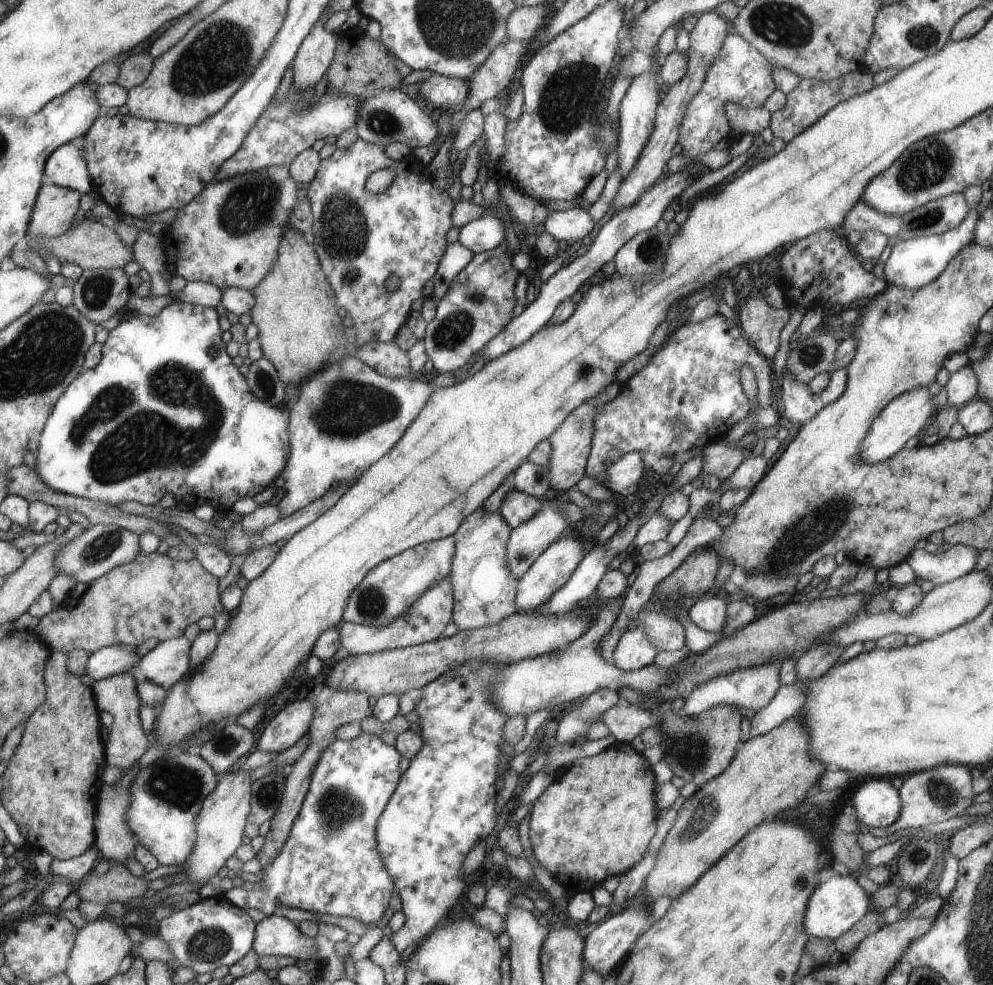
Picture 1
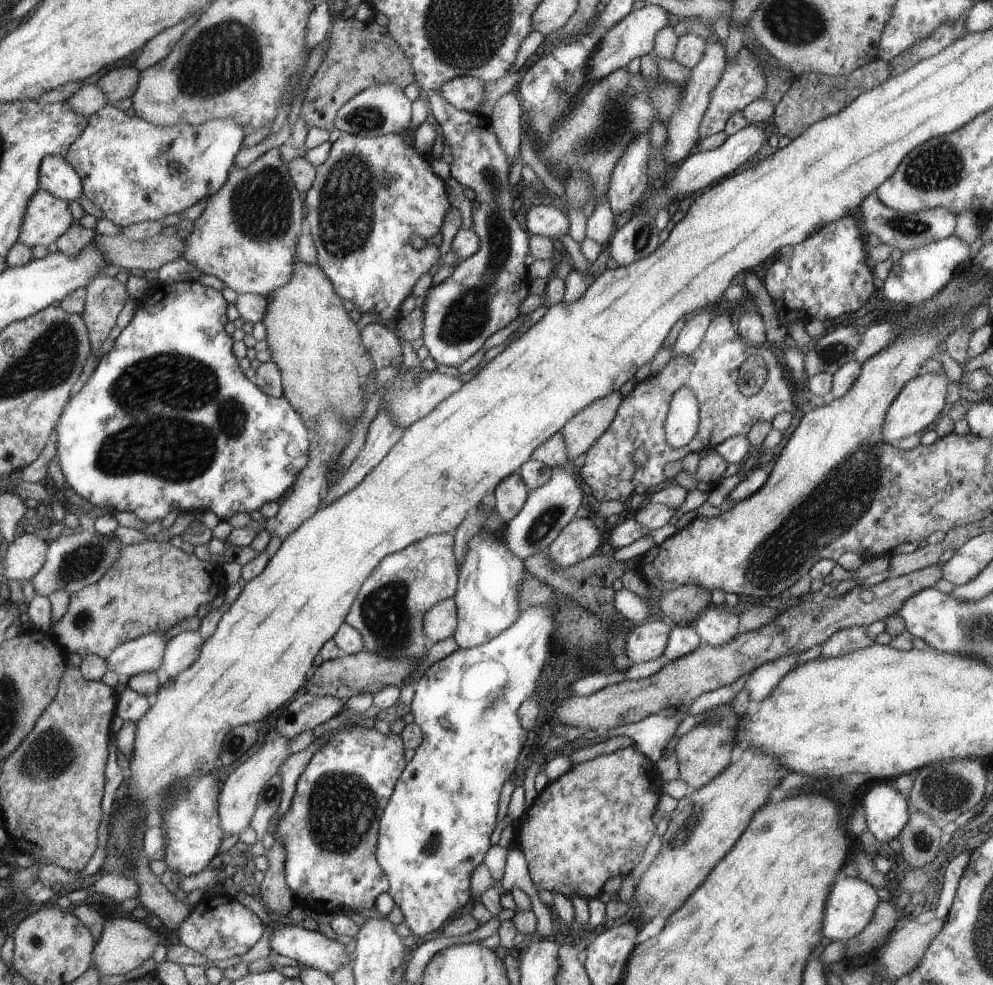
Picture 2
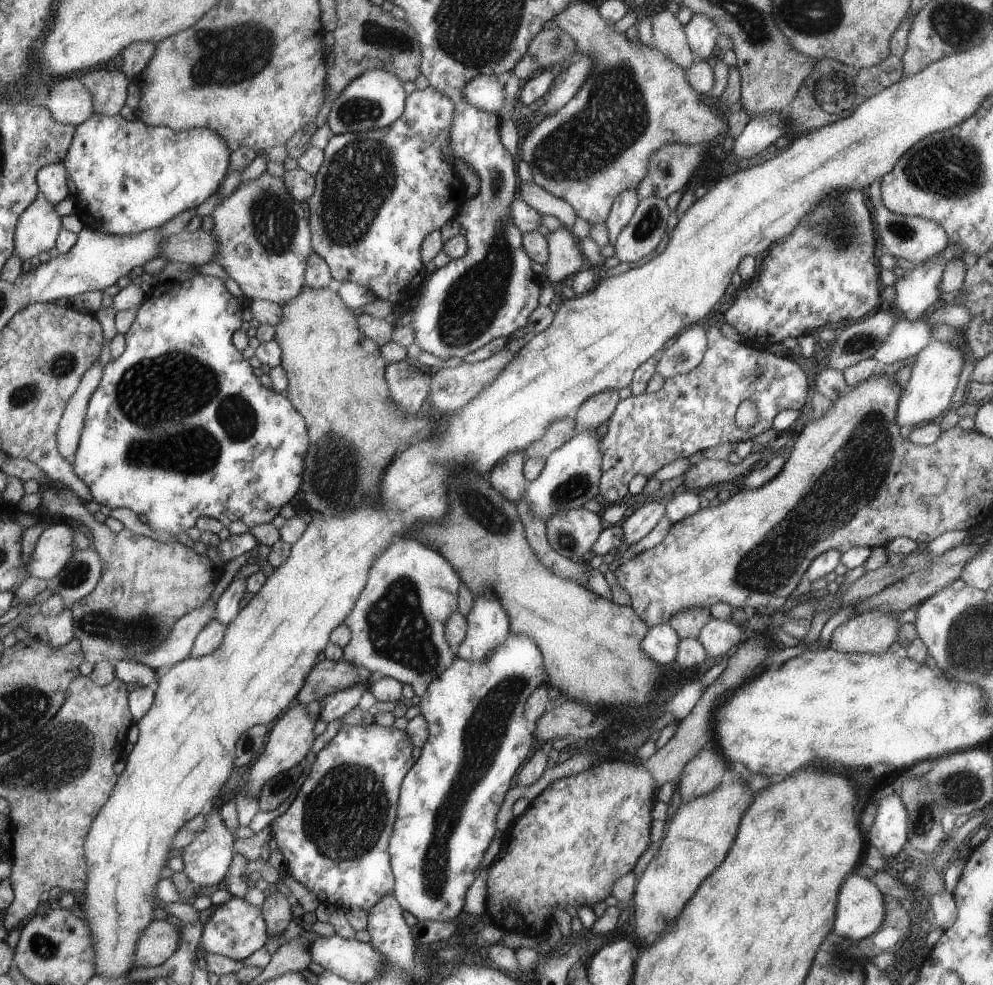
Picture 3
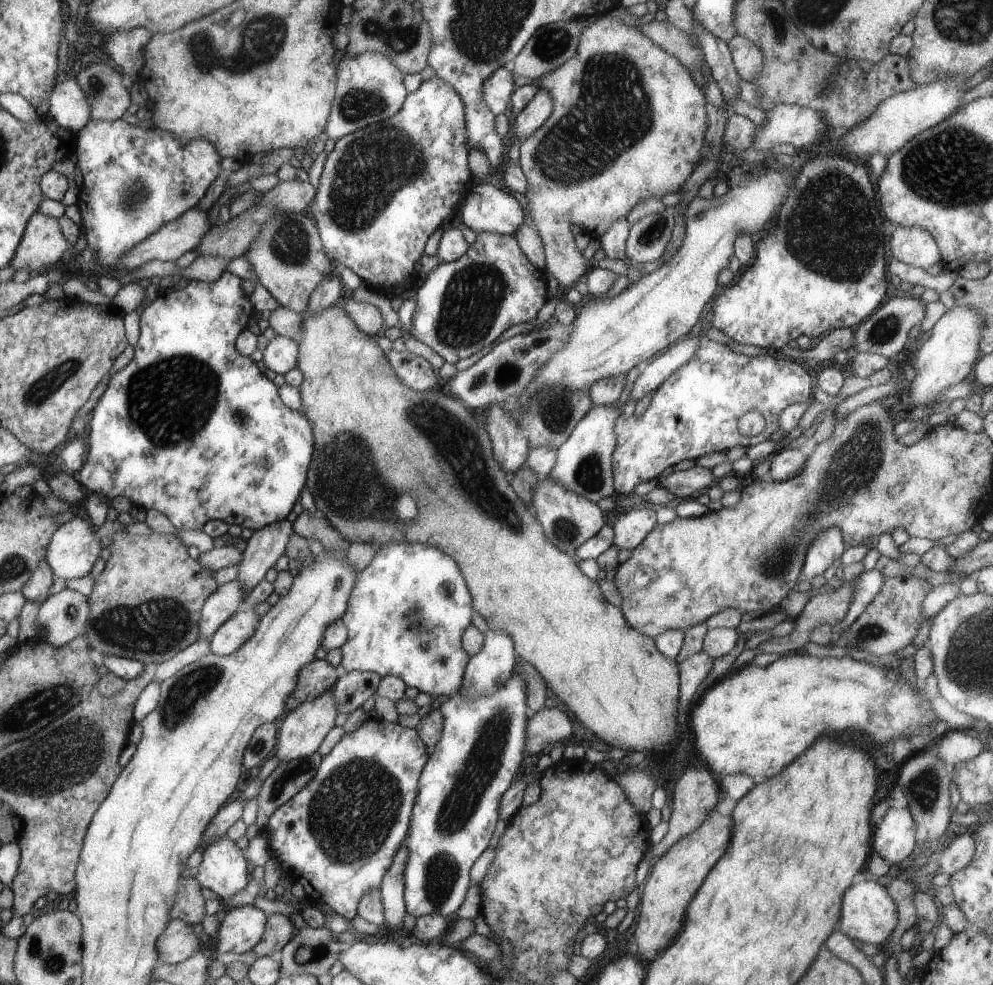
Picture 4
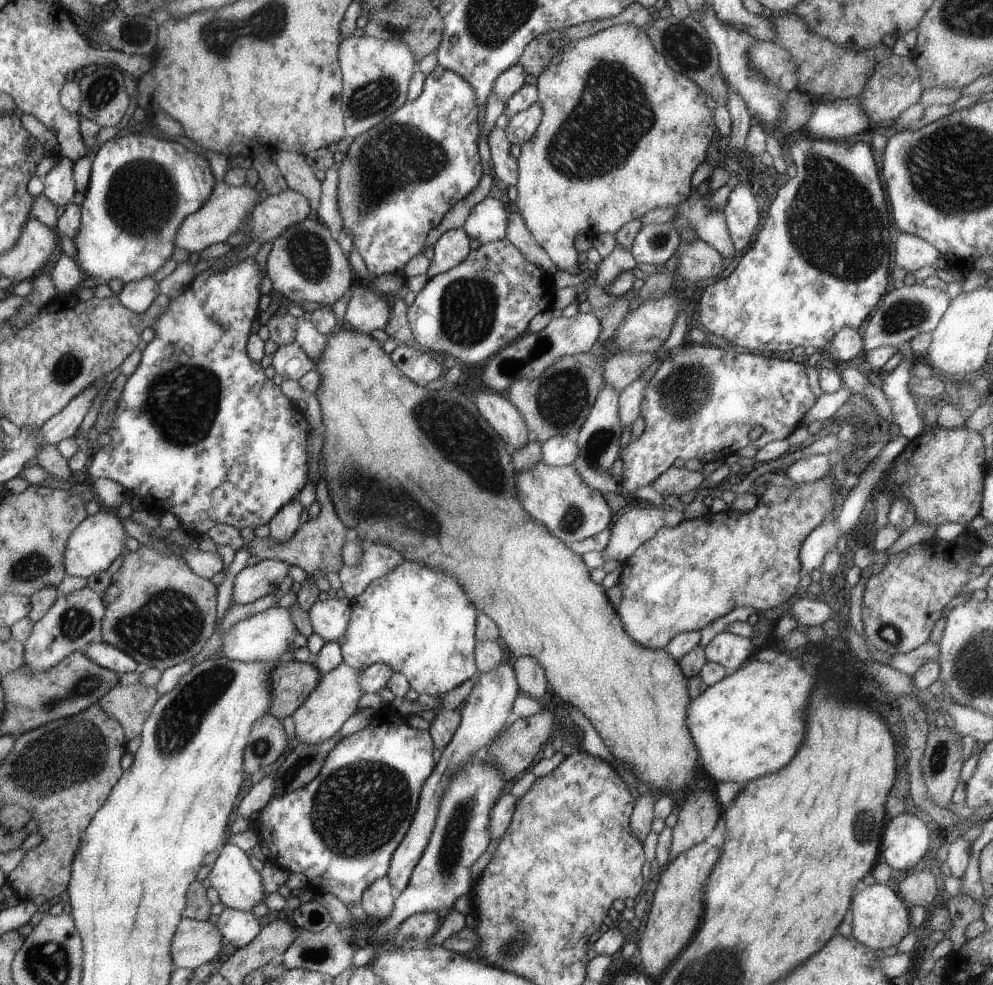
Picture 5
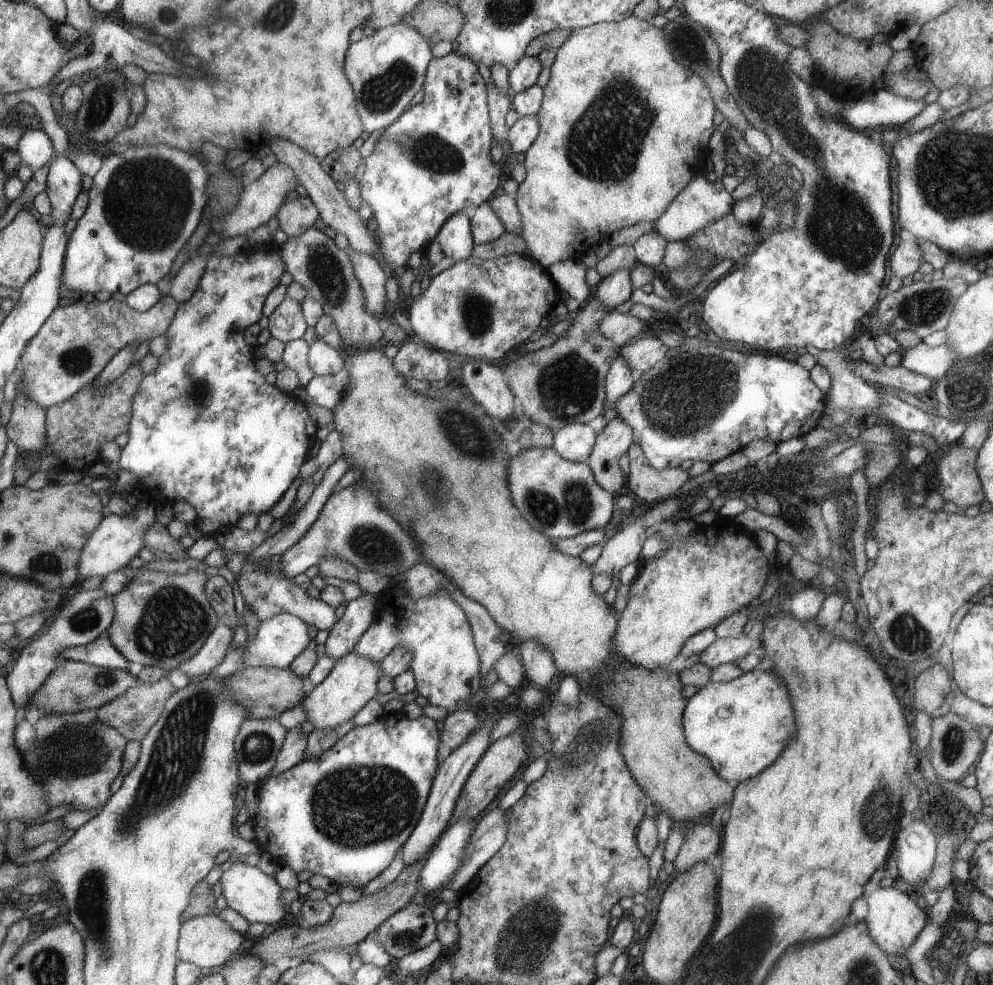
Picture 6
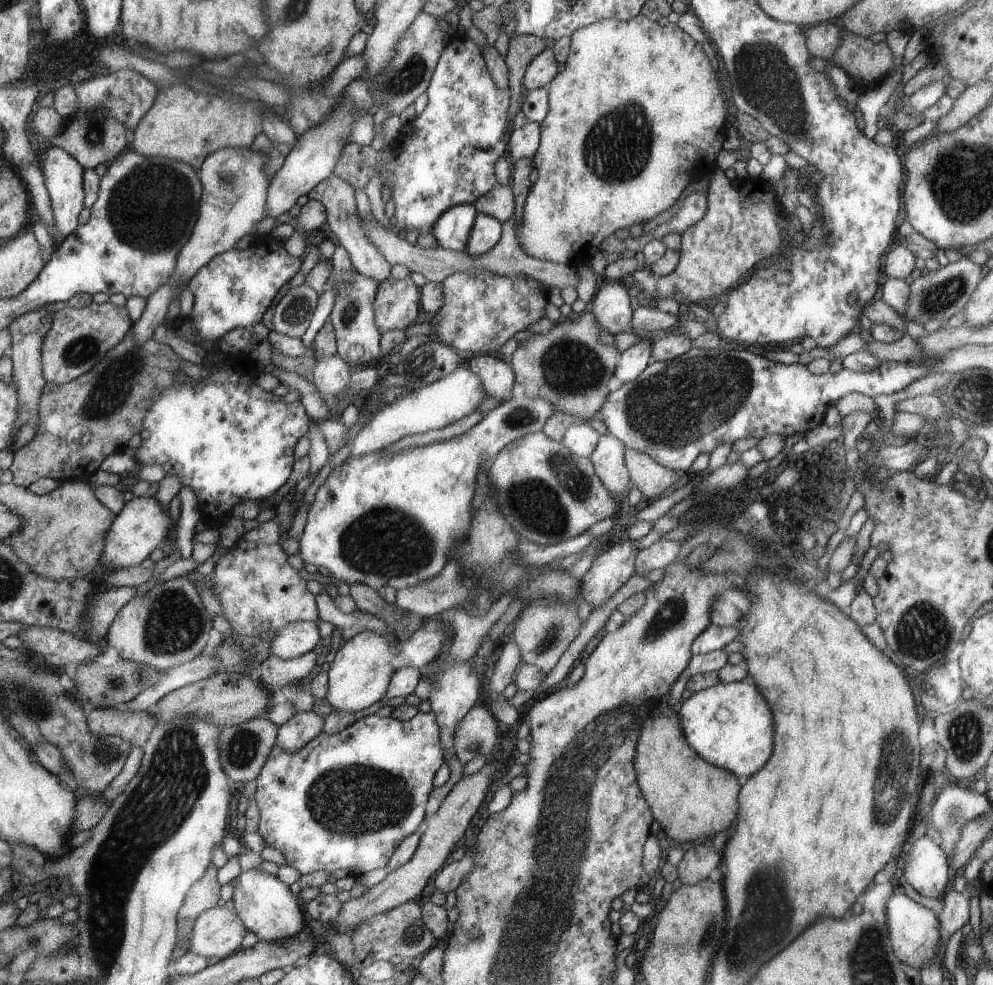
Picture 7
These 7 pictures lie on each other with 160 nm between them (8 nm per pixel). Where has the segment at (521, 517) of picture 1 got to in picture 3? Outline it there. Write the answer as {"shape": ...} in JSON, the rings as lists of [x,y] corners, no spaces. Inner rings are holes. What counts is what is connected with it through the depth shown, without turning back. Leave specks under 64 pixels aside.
{"shape":[[[523,451],[513,452],[504,456],[488,474],[493,487],[516,504],[520,497],[524,497],[525,486],[528,484],[523,473],[524,462]]]}

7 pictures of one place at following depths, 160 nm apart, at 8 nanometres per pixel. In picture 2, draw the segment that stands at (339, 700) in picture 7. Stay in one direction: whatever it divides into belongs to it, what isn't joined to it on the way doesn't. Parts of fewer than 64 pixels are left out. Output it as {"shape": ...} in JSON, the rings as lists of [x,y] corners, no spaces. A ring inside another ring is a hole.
{"shape":[[[276,727],[272,728],[266,734],[264,744],[260,746],[260,749],[254,755],[251,755],[244,764],[240,764],[224,782],[218,797],[217,809],[221,819],[222,830],[226,834],[225,840],[228,843],[233,842],[240,833],[251,826],[251,820],[257,807],[258,795],[264,788],[265,782],[279,772],[282,763],[292,754],[290,741],[288,737],[279,734]]]}

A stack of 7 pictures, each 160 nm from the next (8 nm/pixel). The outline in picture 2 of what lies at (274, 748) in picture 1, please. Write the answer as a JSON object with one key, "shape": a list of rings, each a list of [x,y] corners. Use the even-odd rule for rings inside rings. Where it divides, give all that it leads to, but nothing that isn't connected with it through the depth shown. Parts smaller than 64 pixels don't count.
{"shape":[[[304,691],[277,716],[276,730],[292,740],[301,732],[328,722],[340,714],[344,706],[345,701],[341,698],[319,697]]]}

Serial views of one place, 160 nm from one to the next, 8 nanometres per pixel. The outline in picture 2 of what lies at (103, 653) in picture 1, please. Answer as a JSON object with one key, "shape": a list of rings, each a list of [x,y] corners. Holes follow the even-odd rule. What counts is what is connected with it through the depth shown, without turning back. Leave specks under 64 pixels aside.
{"shape":[[[167,631],[151,632],[149,635],[125,642],[117,646],[114,652],[107,656],[105,661],[108,663],[109,670],[119,675],[120,684],[126,686],[126,681],[131,676],[140,673],[155,672],[161,668],[167,644],[171,641],[171,638],[168,638],[166,633]]]}

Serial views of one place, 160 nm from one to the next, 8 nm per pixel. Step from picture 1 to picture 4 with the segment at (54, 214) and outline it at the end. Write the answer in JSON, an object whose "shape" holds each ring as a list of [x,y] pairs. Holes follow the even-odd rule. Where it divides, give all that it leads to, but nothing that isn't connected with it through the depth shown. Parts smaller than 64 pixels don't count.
{"shape":[[[36,213],[25,228],[24,238],[9,265],[12,270],[42,270],[56,264],[62,254],[72,248],[65,233],[61,231],[59,220]]]}

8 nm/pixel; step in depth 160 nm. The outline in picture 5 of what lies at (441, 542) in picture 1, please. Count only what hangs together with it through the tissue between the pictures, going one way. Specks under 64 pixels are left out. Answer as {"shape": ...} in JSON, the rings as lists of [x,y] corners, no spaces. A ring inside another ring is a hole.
{"shape":[[[404,561],[401,565],[398,565],[392,572],[380,578],[372,580],[366,587],[366,590],[355,598],[352,602],[352,618],[349,620],[349,628],[346,630],[344,636],[338,639],[338,644],[341,646],[343,654],[343,662],[349,664],[351,667],[357,668],[359,671],[363,671],[365,668],[372,666],[376,663],[387,664],[391,666],[396,673],[402,673],[409,680],[409,685],[412,690],[416,690],[419,695],[430,695],[442,697],[447,692],[450,692],[456,686],[464,684],[466,680],[472,678],[476,672],[478,672],[476,661],[476,624],[477,616],[479,612],[477,607],[473,604],[467,596],[464,589],[461,587],[460,582],[448,573],[444,573],[442,570],[431,569],[426,565],[419,565],[414,561]]]}

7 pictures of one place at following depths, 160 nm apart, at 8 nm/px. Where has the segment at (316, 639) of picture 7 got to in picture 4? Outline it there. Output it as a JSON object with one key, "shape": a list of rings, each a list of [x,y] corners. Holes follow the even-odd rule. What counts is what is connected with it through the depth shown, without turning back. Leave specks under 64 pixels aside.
{"shape":[[[237,612],[233,614],[211,636],[211,652],[218,656],[228,656],[238,650],[260,624],[256,612]]]}

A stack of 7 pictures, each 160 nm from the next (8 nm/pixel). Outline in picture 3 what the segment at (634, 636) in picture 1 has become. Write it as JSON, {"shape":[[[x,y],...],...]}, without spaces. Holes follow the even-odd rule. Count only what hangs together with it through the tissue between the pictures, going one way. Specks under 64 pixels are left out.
{"shape":[[[664,623],[648,628],[643,638],[643,649],[654,662],[671,668],[675,665],[679,642],[676,631],[668,623]]]}

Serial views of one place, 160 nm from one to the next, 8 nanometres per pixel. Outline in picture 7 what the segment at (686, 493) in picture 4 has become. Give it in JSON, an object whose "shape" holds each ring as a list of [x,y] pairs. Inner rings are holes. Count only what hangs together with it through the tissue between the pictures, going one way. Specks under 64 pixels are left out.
{"shape":[[[628,447],[625,448],[625,465],[633,484],[651,500],[660,497],[680,477],[679,472],[658,464],[650,455]]]}

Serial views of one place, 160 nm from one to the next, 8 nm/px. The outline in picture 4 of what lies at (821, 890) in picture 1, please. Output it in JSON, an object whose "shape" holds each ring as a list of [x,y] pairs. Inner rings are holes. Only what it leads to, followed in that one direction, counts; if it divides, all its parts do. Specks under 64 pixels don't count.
{"shape":[[[859,878],[854,882],[852,888],[846,890],[842,900],[842,918],[840,918],[840,931],[846,933],[852,940],[861,944],[874,944],[883,948],[891,937],[898,924],[898,911],[894,900],[886,887],[874,880]]]}

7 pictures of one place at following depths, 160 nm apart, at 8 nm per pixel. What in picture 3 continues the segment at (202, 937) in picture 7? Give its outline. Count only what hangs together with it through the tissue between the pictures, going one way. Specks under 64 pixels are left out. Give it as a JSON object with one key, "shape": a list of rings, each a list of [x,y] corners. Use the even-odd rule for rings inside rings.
{"shape":[[[164,920],[150,923],[138,939],[135,968],[165,963],[177,951],[178,940],[181,940],[181,932],[174,924]]]}

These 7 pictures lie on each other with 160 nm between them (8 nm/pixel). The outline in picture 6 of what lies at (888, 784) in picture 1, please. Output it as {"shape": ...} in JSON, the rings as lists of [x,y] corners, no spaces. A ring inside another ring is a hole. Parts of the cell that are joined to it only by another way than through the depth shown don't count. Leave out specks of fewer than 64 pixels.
{"shape":[[[921,818],[908,828],[899,827],[891,852],[891,857],[897,862],[899,876],[907,882],[906,889],[919,890],[935,865],[937,839]]]}

